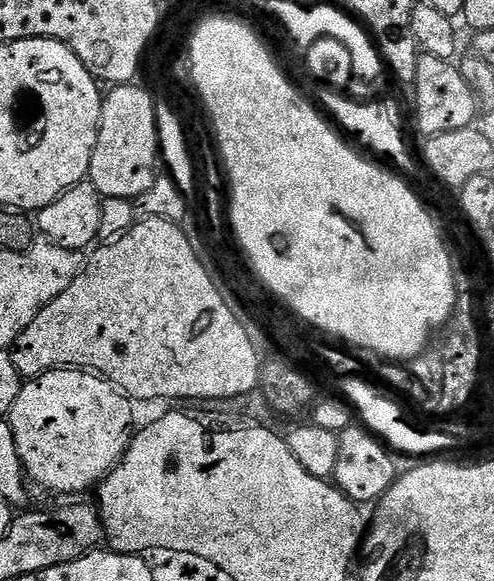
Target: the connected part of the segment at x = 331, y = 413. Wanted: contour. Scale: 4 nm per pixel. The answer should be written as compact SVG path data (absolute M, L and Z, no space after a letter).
M339 398L337 400L318 401L313 408L311 416L313 423L321 429L329 430L338 434L339 437L339 457L335 463L335 475L333 483L335 487L340 488L353 503L360 506L366 504L374 505L382 500L383 495L394 486L396 480L401 475L401 467L394 460L386 444L368 432L366 427L348 428L353 420L353 414L350 407Z

